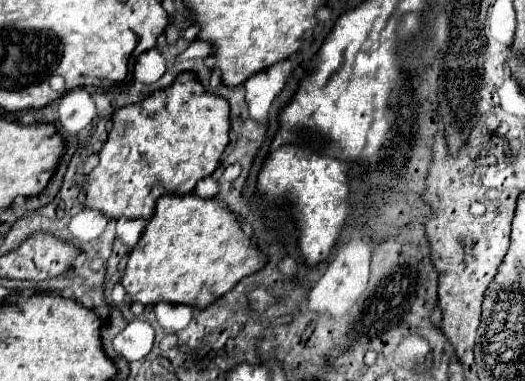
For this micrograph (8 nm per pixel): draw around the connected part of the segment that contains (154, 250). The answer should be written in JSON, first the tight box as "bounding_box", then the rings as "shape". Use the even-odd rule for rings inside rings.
{"bounding_box":[120,194,266,308],"shape":[[[164,194],[158,198],[156,214],[128,256],[120,284],[126,288],[130,302],[142,302],[146,306],[154,306],[156,302],[170,302],[206,308],[216,298],[234,288],[244,276],[258,272],[266,260],[266,254],[262,254],[258,246],[252,246],[252,238],[244,236],[238,216],[222,200],[200,198],[196,194]]]}

